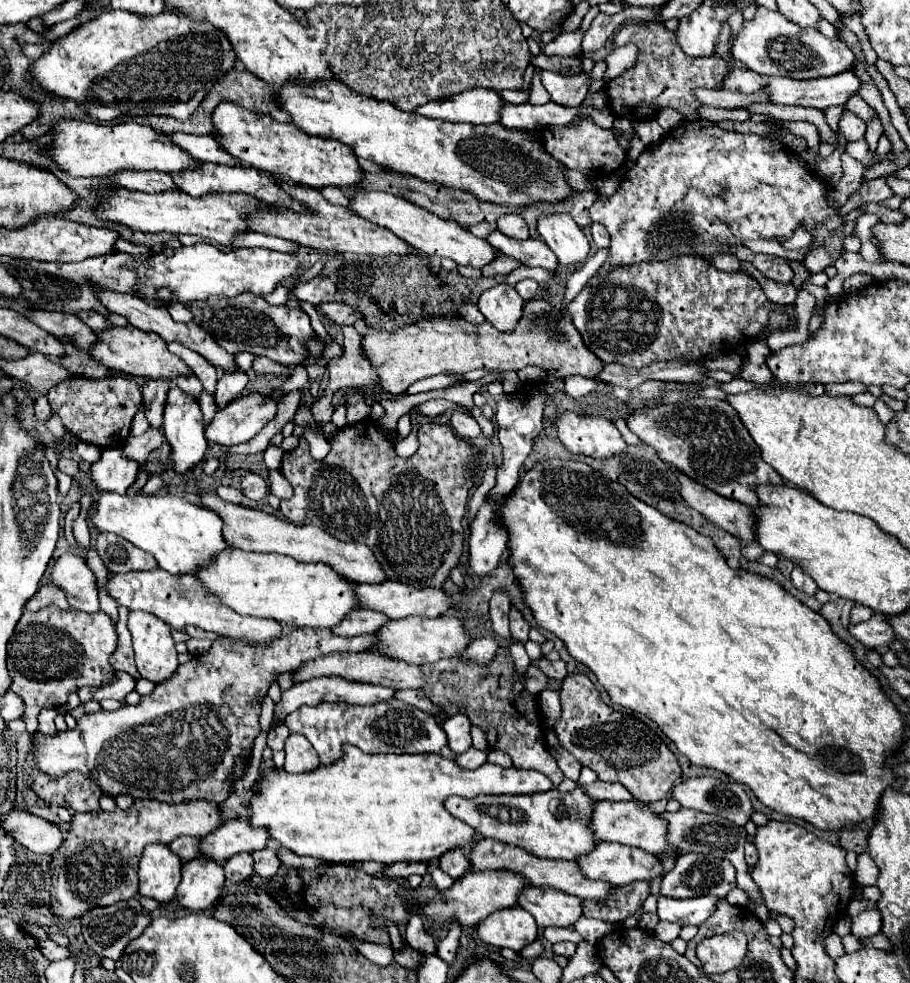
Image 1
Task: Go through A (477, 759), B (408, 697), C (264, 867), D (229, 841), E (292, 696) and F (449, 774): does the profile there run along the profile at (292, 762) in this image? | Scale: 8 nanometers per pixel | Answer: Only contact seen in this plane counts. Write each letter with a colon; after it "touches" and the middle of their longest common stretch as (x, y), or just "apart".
A: apart
B: apart
C: apart
D: apart
E: apart
F: touches (301, 772)

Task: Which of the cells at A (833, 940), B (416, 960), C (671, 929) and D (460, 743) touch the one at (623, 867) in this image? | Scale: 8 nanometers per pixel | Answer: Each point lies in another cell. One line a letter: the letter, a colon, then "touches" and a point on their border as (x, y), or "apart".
A: apart
B: apart
C: apart
D: apart

